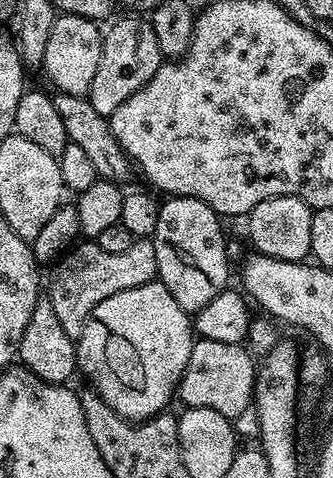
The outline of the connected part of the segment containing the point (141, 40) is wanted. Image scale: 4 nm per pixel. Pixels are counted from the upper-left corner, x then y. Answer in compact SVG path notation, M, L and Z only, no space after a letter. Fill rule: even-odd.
M145 16L120 18L110 30L108 28L105 30L102 39L100 63L96 67L96 75L92 78L92 87L88 94L88 100L92 107L100 116L109 118L110 114L116 111L116 107L120 103L124 103L124 99L131 97L157 71L158 66L163 64L163 61L162 48L158 46L156 31L149 20Z

